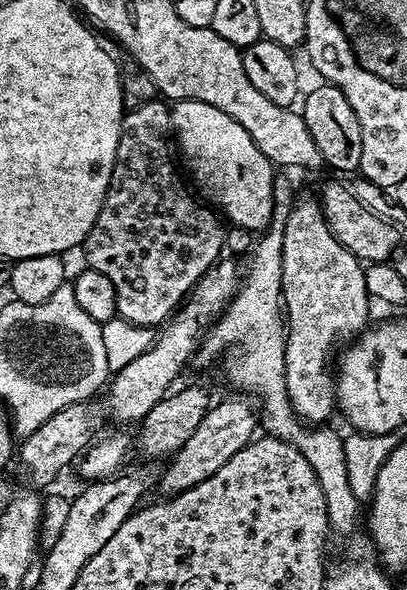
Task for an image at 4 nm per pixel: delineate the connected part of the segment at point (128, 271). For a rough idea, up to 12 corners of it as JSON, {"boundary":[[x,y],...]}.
{"boundary":[[162,99],[124,111],[83,240],[117,316],[162,325],[224,255]]}

